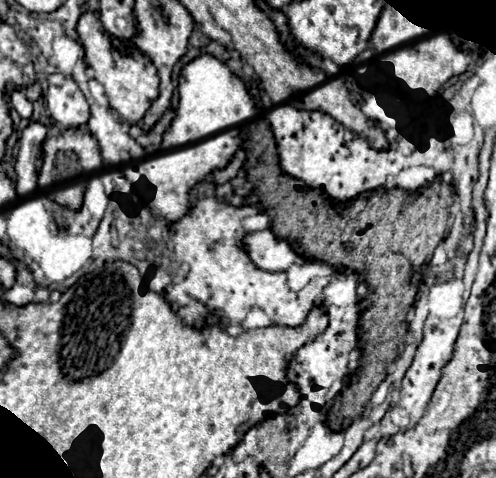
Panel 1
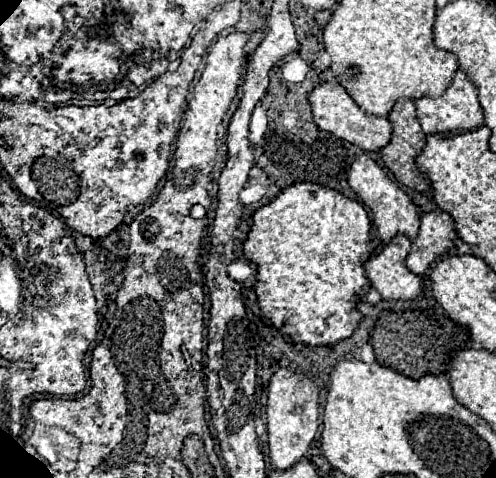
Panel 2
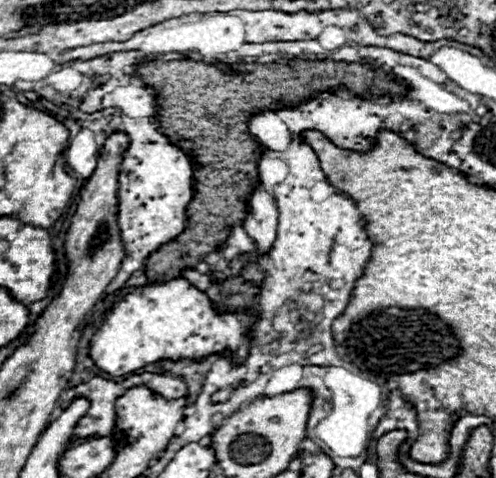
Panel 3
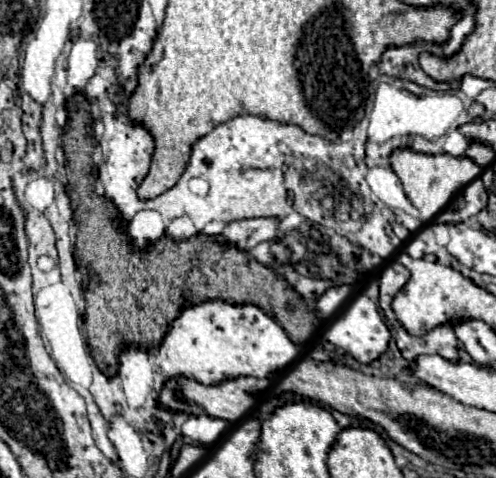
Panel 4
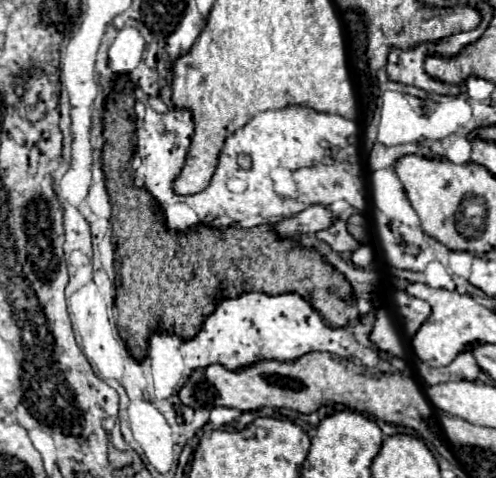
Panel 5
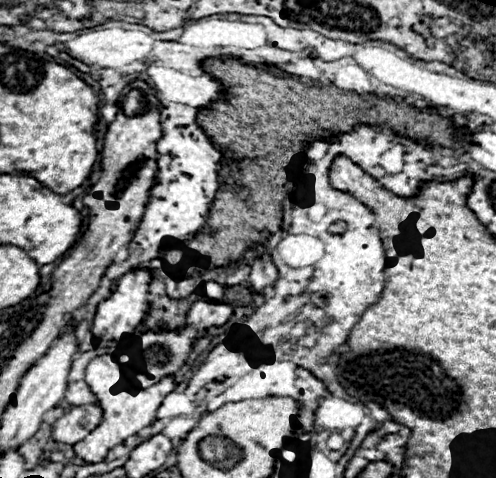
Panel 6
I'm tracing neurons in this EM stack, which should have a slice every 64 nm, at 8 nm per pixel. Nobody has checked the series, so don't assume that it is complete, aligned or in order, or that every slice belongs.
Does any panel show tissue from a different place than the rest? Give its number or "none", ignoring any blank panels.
2

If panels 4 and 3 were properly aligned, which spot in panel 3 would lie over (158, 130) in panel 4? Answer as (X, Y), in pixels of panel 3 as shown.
(378, 164)

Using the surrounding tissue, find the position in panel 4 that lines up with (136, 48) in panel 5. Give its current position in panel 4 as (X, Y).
(93, 51)

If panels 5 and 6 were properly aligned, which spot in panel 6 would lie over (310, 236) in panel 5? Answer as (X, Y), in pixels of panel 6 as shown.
(248, 253)

